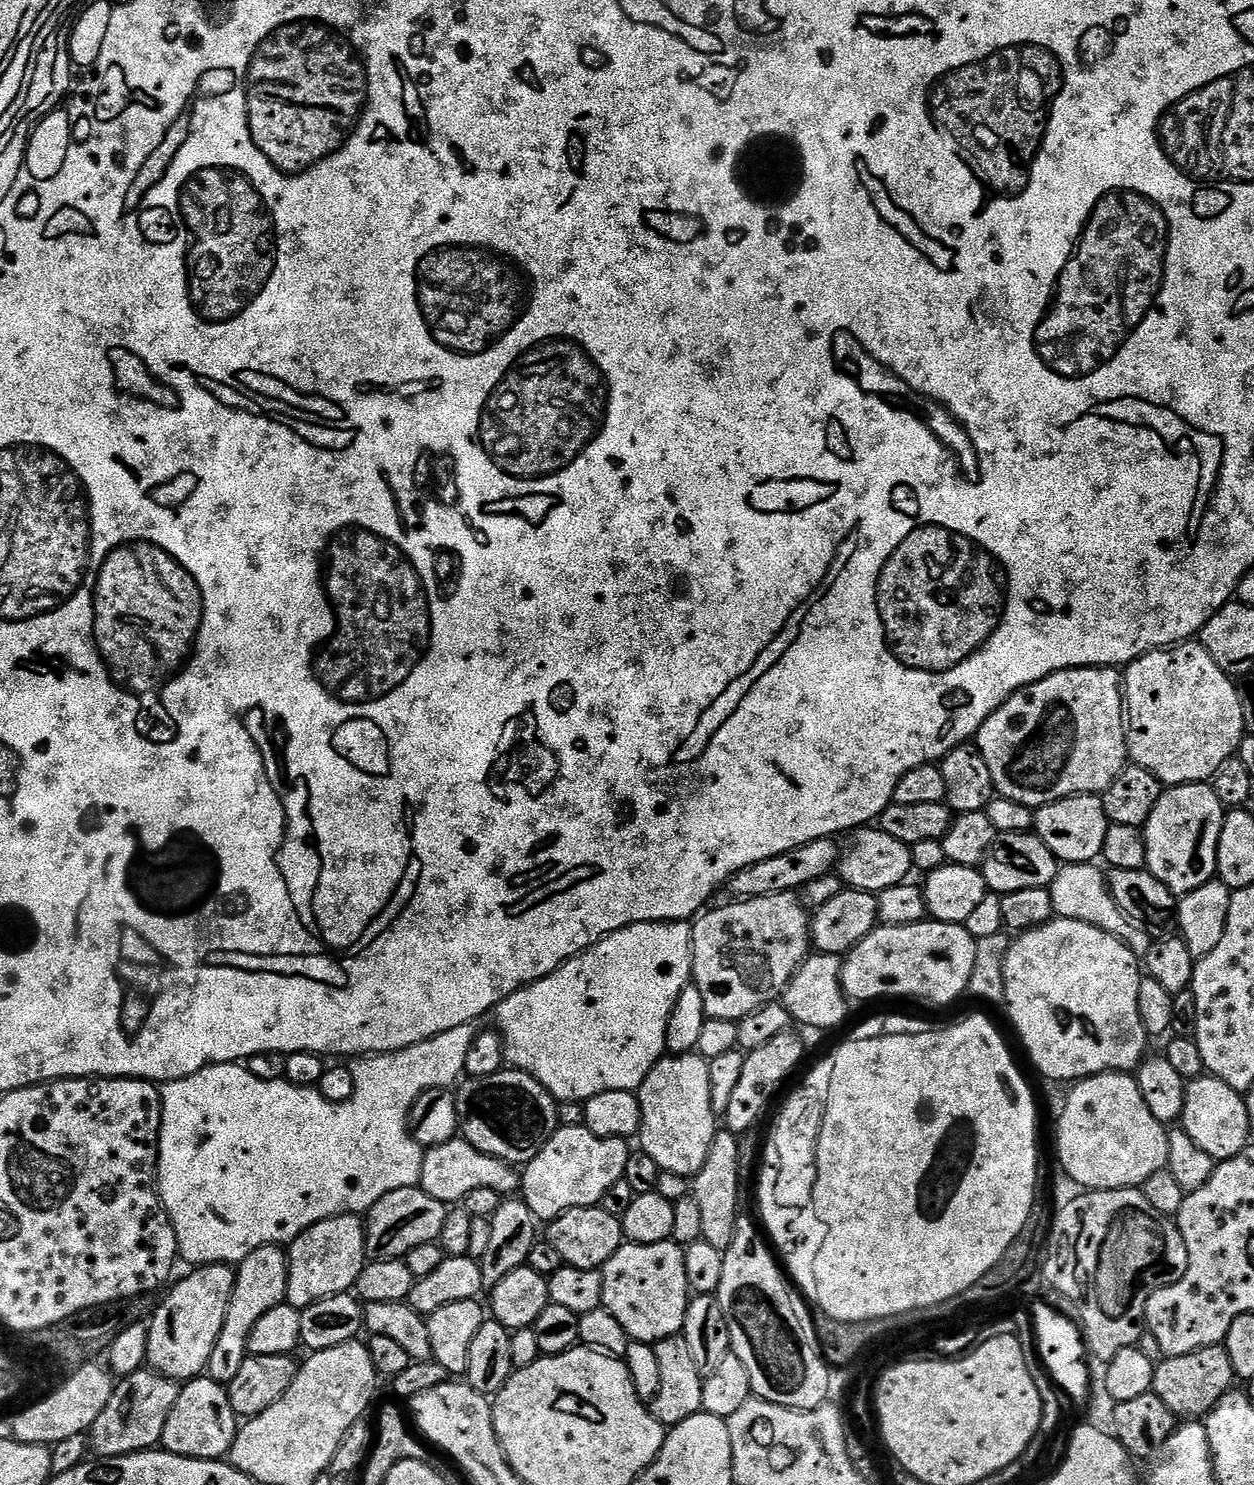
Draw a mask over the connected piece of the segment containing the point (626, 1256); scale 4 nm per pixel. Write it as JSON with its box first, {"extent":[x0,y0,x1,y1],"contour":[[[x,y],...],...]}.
{"extent":[602,1240,690,1345],"contour":[[[663,1240],[657,1244],[633,1244],[625,1242],[620,1245],[612,1257],[604,1264],[602,1269],[604,1274],[604,1303],[603,1307],[610,1310],[610,1314],[614,1314],[614,1318],[618,1318],[618,1322],[622,1322],[622,1326],[626,1330],[626,1334],[633,1341],[640,1341],[644,1344],[655,1345],[657,1340],[662,1338],[670,1338],[671,1336],[679,1336],[684,1331],[684,1319],[686,1318],[686,1310],[688,1309],[688,1302],[690,1299],[690,1289],[686,1282],[686,1262],[684,1261],[684,1250],[681,1245],[672,1240]]]}

